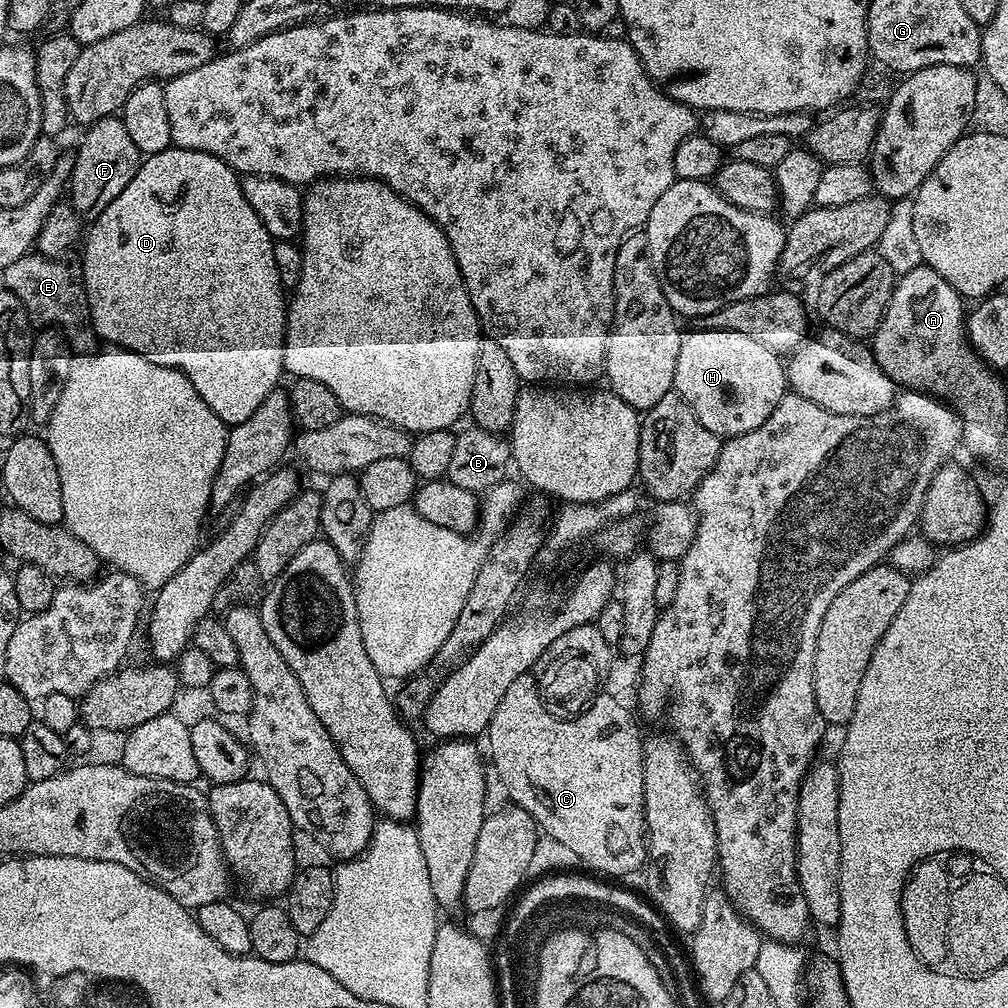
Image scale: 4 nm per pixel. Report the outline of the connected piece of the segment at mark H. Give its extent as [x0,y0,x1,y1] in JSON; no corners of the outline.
[676,330,786,438]

